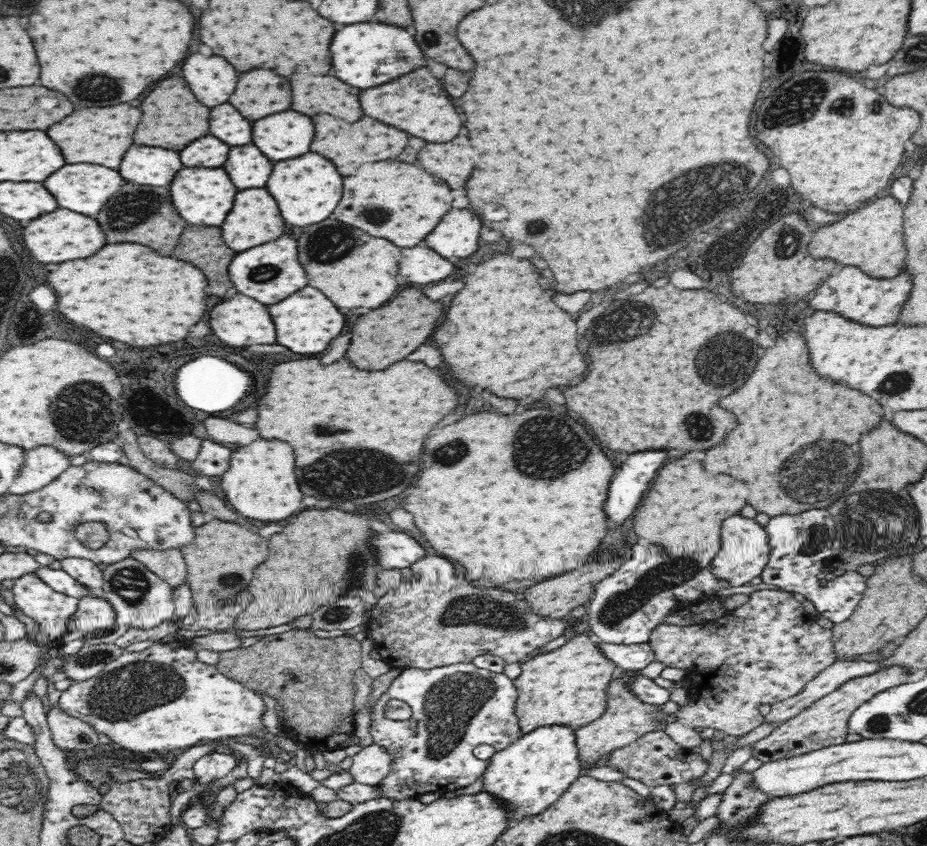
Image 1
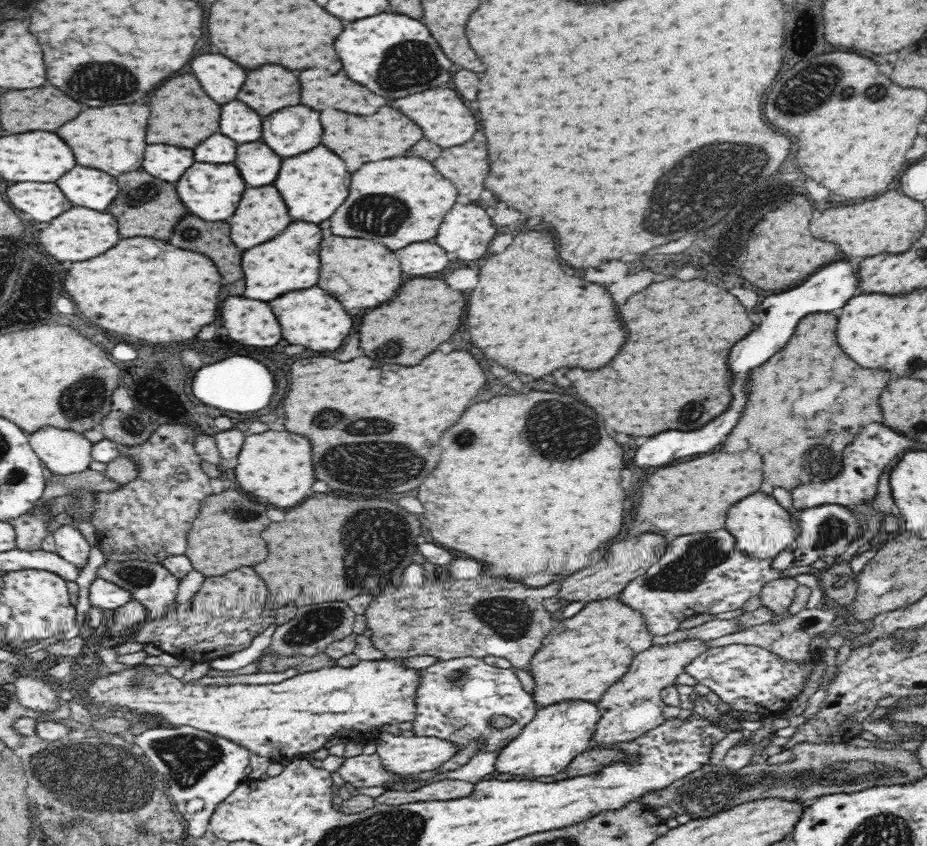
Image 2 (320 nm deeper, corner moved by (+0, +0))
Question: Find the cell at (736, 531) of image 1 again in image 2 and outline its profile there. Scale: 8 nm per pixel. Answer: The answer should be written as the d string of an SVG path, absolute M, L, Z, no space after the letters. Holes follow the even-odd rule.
M754 492L752 496L748 496L748 500L740 500L736 508L730 508L725 528L735 536L736 548L749 559L771 561L794 540L789 509L782 507L774 496L768 496L764 492Z

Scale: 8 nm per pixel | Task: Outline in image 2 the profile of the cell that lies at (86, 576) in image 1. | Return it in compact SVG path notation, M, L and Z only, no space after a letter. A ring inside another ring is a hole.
M60 526L52 533L52 536L56 546L55 552L61 558L79 566L80 569L86 566L91 545L82 532L78 532L71 526Z

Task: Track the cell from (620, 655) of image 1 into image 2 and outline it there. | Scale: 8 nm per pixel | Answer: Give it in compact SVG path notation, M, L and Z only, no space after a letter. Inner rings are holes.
M736 618L731 619L713 619L702 625L690 629L676 629L670 634L664 636L655 636L653 644L670 644L682 638L699 638L700 640L717 639L740 630L741 624Z

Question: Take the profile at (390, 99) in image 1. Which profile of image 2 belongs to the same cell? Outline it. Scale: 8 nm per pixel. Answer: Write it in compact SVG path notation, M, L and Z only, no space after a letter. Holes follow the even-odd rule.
M432 88L428 92L418 92L418 94L410 94L406 98L398 98L394 102L394 106L398 110L402 110L410 120L414 120L418 126L422 126L424 136L442 146L442 148L450 148L456 144L464 144L472 138L472 134L478 130L476 128L476 118L472 116L472 112L464 106L464 102L458 98L458 94L450 88Z

